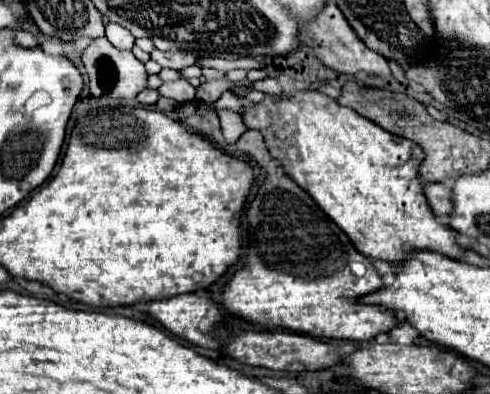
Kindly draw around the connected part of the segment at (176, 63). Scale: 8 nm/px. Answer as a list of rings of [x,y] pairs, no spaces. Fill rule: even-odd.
[[[157,48],[152,52],[152,60],[158,62],[162,68],[181,70],[194,65],[199,55],[193,52],[182,52],[182,50],[160,51]]]

